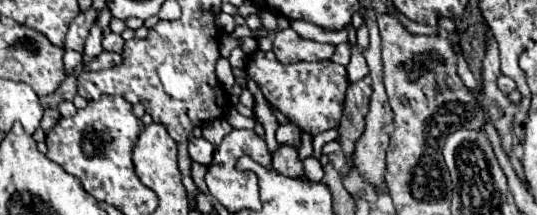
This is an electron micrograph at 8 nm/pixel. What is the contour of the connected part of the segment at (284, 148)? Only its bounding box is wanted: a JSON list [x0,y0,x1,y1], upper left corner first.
[273,145,303,177]

